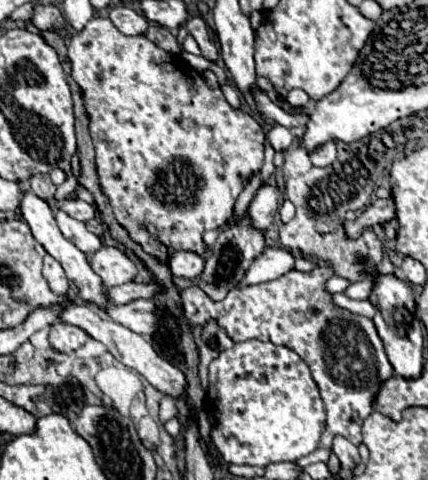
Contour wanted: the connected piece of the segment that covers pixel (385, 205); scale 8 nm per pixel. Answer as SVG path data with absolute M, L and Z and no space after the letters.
M379 198L355 222L345 222L345 232L347 232L347 236L357 238L367 226L383 224L383 222L387 222L391 218L395 218L395 202L393 202L393 198Z

